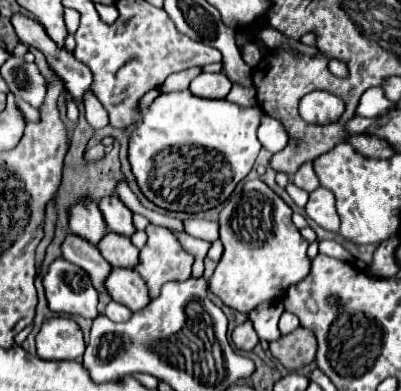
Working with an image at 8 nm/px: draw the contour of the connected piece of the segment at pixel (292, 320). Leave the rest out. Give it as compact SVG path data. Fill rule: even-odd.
M284 312L284 314L280 316L280 332L282 332L282 334L288 334L288 332L296 330L298 326L300 326L300 324L298 324L298 318L292 316L290 312Z

